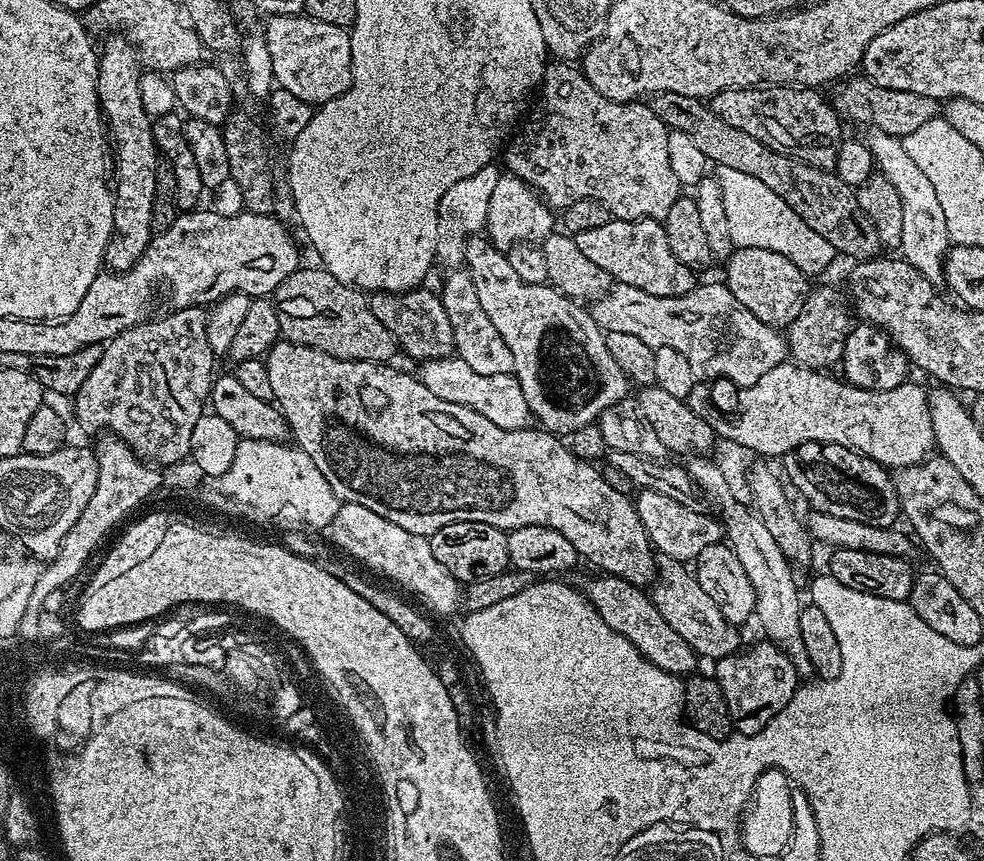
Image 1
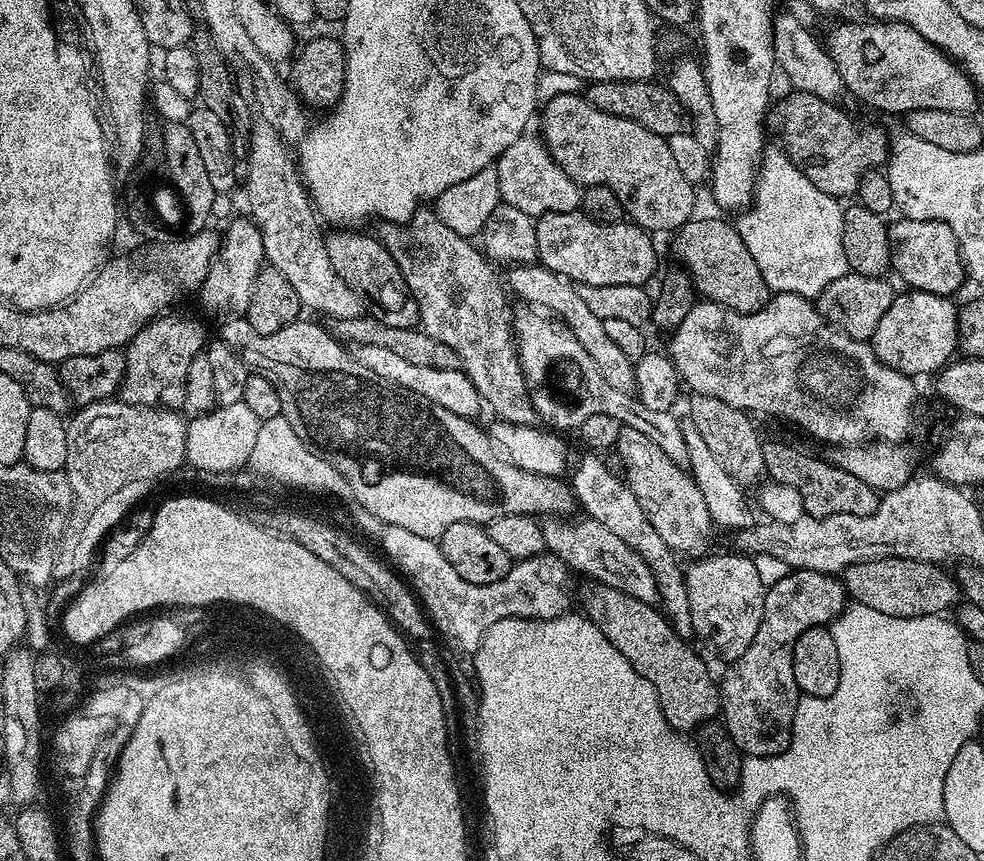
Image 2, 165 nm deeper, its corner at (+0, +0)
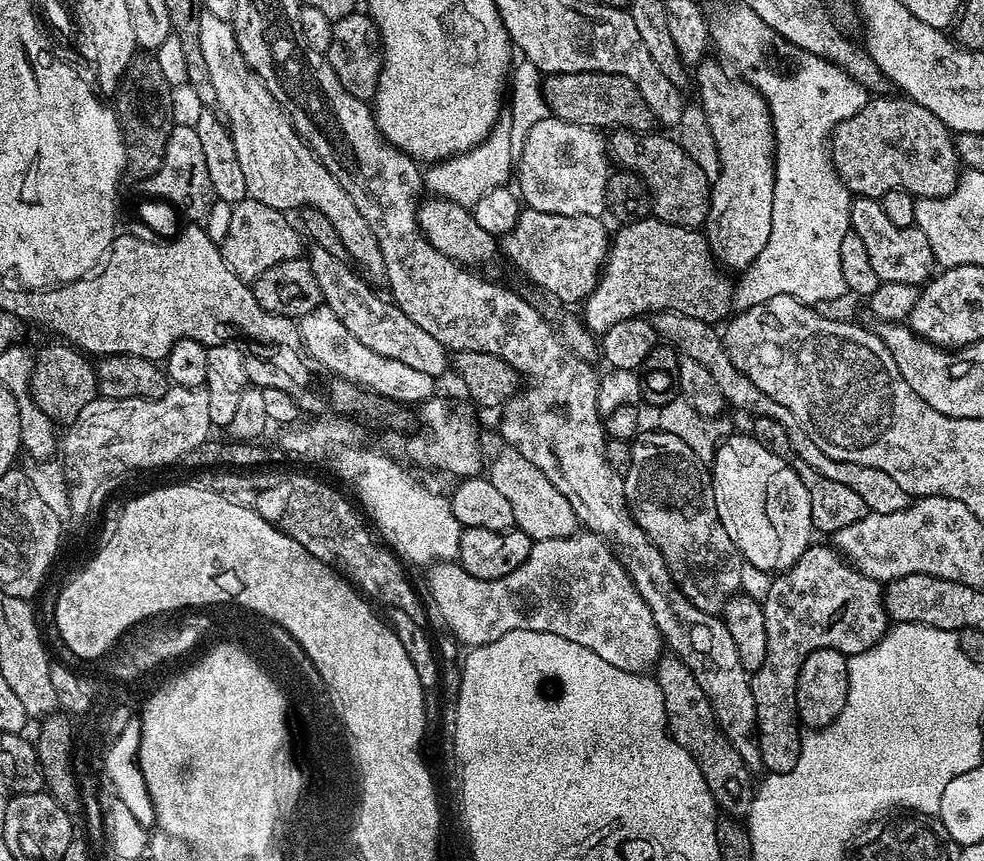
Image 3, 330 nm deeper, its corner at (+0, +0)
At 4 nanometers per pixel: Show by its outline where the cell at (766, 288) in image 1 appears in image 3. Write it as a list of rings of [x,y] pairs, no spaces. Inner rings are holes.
[[[655,218],[636,220],[617,229],[610,240],[608,258],[604,262],[600,281],[582,304],[582,309],[584,308],[582,323],[593,334],[603,334],[606,330],[610,330],[610,326],[614,326],[614,322],[666,311],[681,312],[690,318],[698,318],[702,322],[716,326],[719,325],[720,319],[723,321],[733,311],[733,281],[728,281],[729,273],[722,270],[716,257],[713,256],[708,237],[703,231],[674,226]]]

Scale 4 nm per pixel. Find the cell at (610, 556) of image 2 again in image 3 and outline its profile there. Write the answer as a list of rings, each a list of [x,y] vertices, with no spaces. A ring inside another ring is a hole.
[[[500,446],[496,457],[487,461],[486,478],[494,482],[495,488],[510,502],[510,507],[514,510],[515,527],[532,541],[562,538],[577,531],[576,515],[570,502],[566,502],[562,490],[558,490],[558,486],[554,486],[554,482],[550,482],[550,478],[546,478],[546,474],[542,474],[538,466],[534,466],[534,462],[522,458],[516,448]]]

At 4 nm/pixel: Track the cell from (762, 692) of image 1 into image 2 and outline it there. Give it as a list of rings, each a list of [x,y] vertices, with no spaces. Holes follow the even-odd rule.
[[[797,568],[789,570],[782,582],[774,582],[764,593],[764,613],[758,626],[758,634],[754,634],[754,642],[746,649],[742,658],[731,661],[724,672],[724,680],[719,681],[720,710],[724,729],[734,738],[745,757],[776,756],[788,749],[792,737],[792,723],[796,713],[796,704],[802,695],[800,687],[794,682],[794,642],[803,631],[814,627],[831,625],[832,621],[844,611],[846,593],[843,579],[827,572]]]

